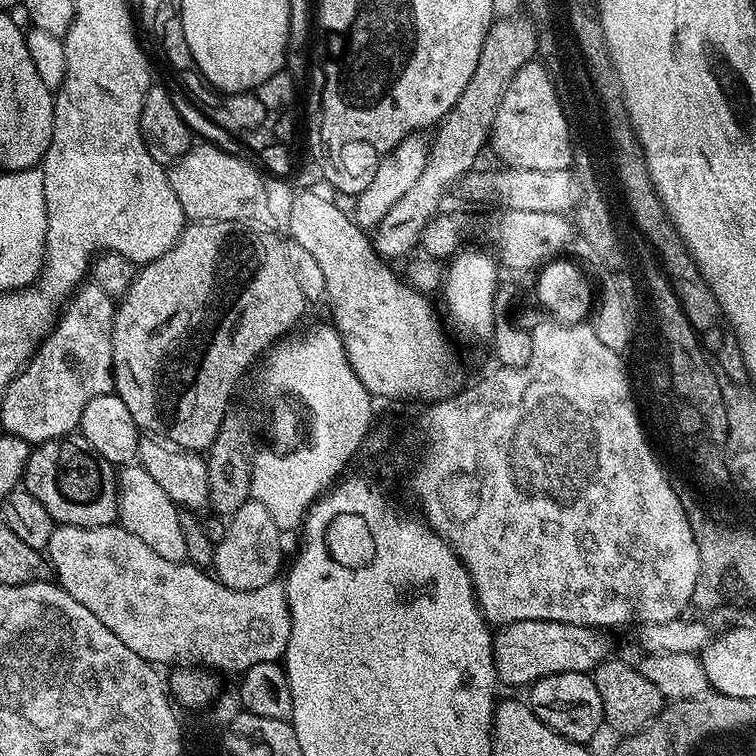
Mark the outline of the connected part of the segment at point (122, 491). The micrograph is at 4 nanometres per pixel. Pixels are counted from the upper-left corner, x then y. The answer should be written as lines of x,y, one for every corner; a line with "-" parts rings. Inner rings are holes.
133,462
119,469
118,491
120,527
142,538
142,542
146,542
154,554
162,554
162,558
167,560
183,561
186,557
186,538
182,534
181,509
168,497
166,490
162,490
162,486
158,486
158,482
154,482
154,478
150,478
139,463

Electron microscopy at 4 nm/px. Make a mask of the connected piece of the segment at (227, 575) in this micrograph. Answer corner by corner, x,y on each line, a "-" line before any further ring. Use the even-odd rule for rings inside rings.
248,499
230,518
228,537
215,545
216,553
212,559
214,575
220,583
230,590
258,590
258,586
266,586
281,575
280,559
284,556
284,548
280,545
282,533
274,522
270,510
262,506
262,502

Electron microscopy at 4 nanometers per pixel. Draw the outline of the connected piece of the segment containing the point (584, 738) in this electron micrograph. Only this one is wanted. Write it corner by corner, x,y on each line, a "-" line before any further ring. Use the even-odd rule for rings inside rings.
558,672
542,677
531,685
532,700
536,716
546,726
554,729
559,736
566,737
576,744
587,745
605,723
602,710
602,698
598,694
598,686
587,672

